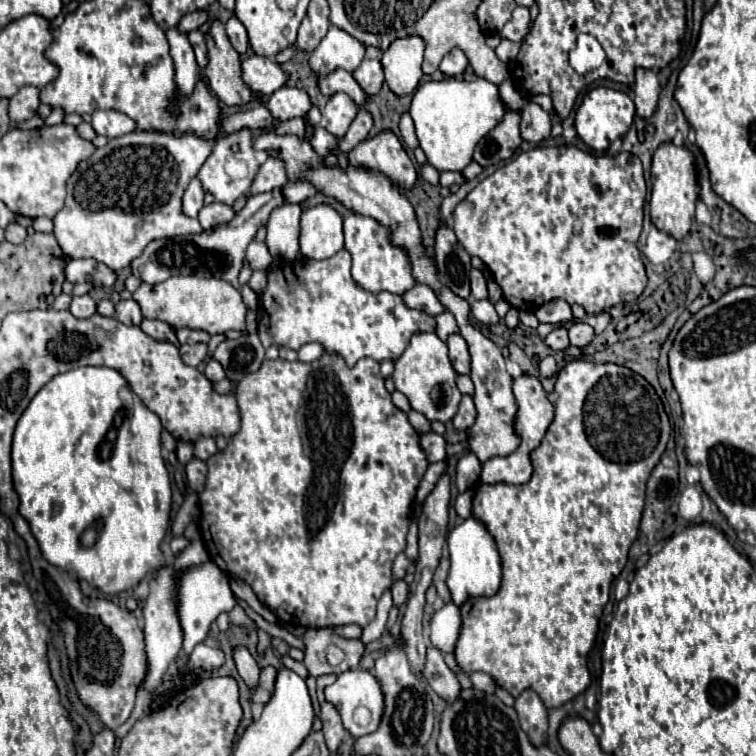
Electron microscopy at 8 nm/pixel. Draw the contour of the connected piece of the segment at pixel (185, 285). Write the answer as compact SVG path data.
M170 277L156 285L140 285L134 291L134 301L142 307L146 319L160 319L172 325L174 329L202 329L210 335L226 331L244 331L246 329L246 305L240 297L240 291L234 289L228 281L204 279L204 277Z

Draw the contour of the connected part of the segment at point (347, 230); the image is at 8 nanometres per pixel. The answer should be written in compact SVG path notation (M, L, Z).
M350 215L344 219L344 237L346 237L344 247L352 255L352 277L362 289L372 293L390 291L402 295L406 289L412 289L416 285L410 257L404 247L390 243L390 229L386 225L378 223L372 217Z

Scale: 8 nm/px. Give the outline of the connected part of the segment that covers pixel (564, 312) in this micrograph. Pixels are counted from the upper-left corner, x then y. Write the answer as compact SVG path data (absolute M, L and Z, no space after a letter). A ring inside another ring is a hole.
M552 299L544 303L542 307L536 309L536 317L540 323L552 323L552 325L564 325L574 319L570 305L564 299Z

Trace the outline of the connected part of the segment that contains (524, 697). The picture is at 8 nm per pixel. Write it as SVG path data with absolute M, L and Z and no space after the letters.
M524 689L514 701L514 709L518 711L520 725L528 733L532 743L534 745L544 743L548 729L548 711L540 701L540 697L532 689Z

